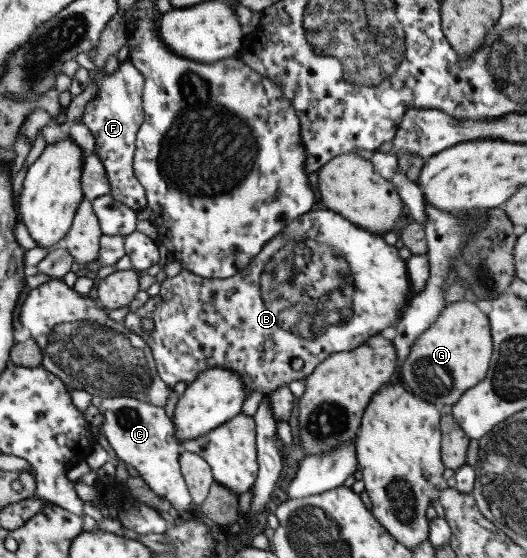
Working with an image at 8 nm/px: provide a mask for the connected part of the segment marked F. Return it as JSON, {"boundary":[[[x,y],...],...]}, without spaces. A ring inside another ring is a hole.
{"boundary":[[[127,57],[119,63],[113,74],[104,74],[103,68],[97,68],[96,88],[98,90],[94,97],[84,105],[81,121],[90,131],[94,141],[94,154],[100,159],[109,182],[109,194],[118,203],[124,204],[127,208],[136,212],[147,206],[144,189],[136,180],[132,170],[133,152],[135,149],[135,134],[138,127],[143,123],[143,112],[141,109],[142,73],[130,64]]]}

